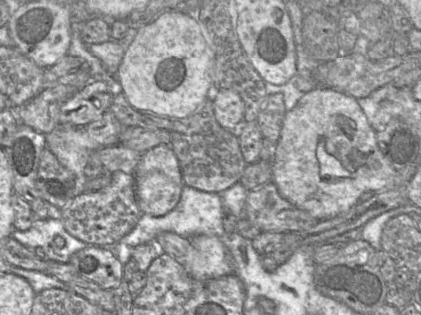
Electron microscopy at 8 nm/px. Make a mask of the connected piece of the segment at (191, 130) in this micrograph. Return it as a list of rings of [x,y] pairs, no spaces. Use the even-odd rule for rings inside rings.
[[[208,97],[194,114],[173,119],[169,146],[178,158],[184,185],[200,191],[218,193],[241,181],[246,162],[238,137],[217,122],[213,101]]]

